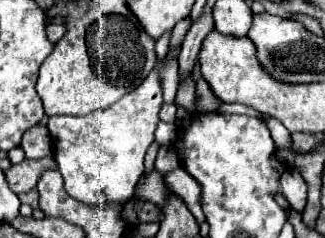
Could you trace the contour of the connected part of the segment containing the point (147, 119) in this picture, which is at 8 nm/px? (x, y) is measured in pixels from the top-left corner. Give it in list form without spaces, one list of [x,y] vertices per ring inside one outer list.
[[[181,43],[173,47],[167,57],[159,59],[155,71],[143,79],[135,91],[123,95],[117,103],[107,109],[93,111],[83,117],[51,117],[49,133],[55,145],[55,157],[59,163],[59,173],[65,181],[65,191],[89,205],[105,201],[129,201],[135,195],[135,185],[143,175],[143,159],[153,143],[153,133],[159,123],[159,111],[163,107],[163,85],[161,71],[171,59],[181,53]]]

